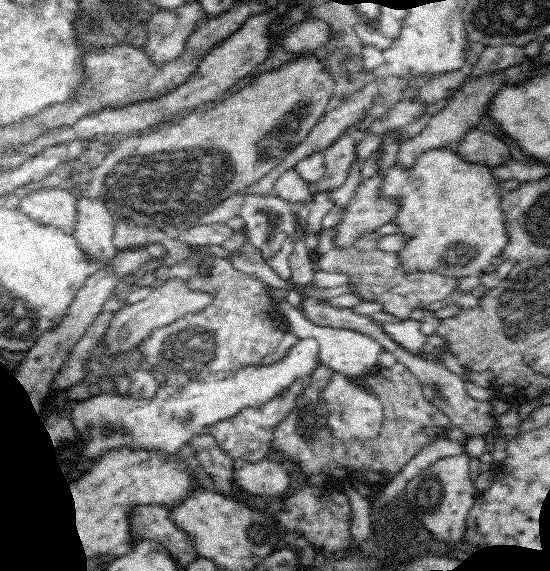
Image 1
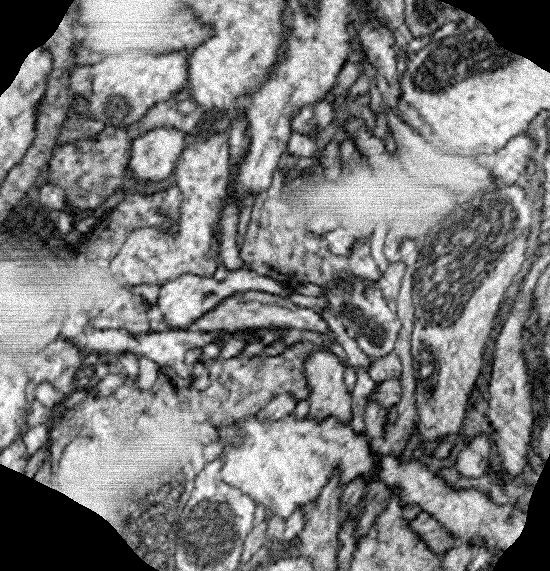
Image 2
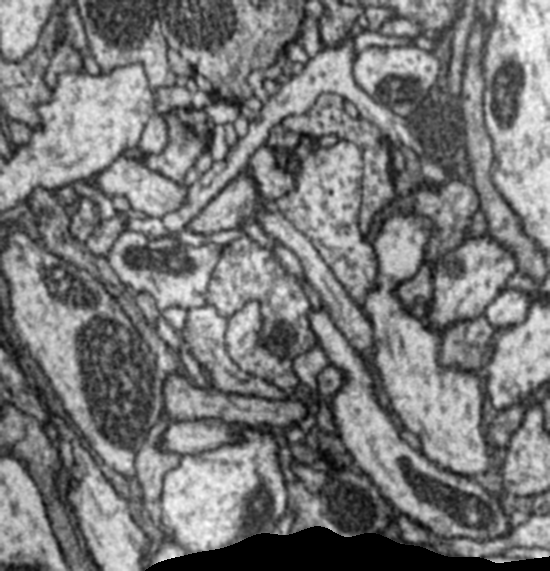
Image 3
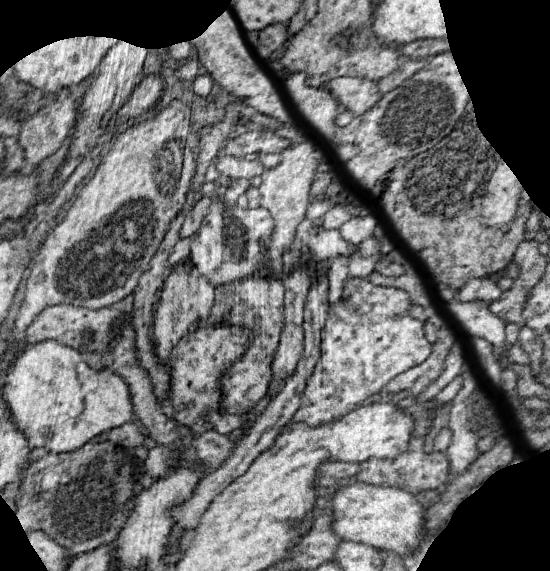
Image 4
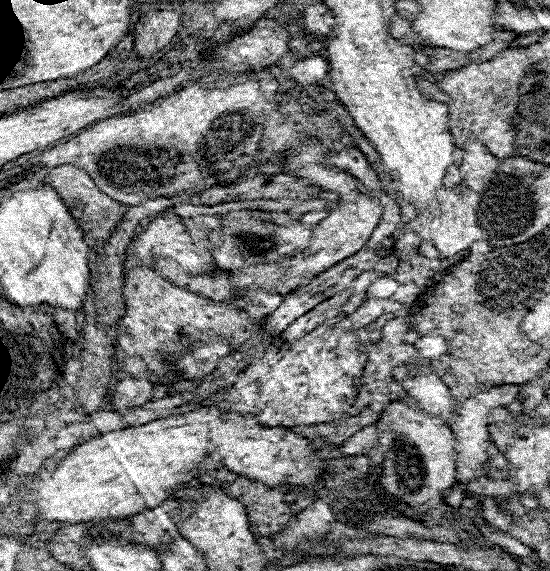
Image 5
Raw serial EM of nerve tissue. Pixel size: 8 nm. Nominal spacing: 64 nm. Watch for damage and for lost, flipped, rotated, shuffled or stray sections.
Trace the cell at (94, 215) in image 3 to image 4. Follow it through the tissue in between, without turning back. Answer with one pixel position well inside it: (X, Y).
(248, 143)

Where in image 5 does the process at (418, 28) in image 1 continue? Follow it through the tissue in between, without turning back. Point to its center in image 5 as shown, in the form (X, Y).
(459, 8)

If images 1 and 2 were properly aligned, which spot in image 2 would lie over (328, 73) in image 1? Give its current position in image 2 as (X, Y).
(439, 444)

